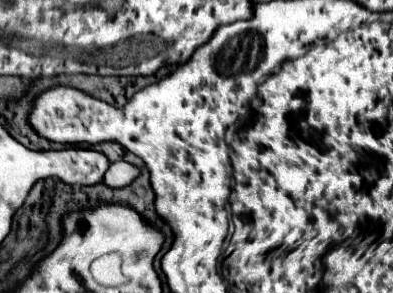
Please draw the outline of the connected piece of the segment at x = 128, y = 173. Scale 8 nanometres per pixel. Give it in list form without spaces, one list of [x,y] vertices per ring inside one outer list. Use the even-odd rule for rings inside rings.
[[[117,161],[117,163],[113,163],[109,167],[109,171],[105,173],[103,181],[109,187],[125,187],[125,185],[133,183],[139,177],[139,173],[141,173],[139,167],[127,163],[127,161]]]

